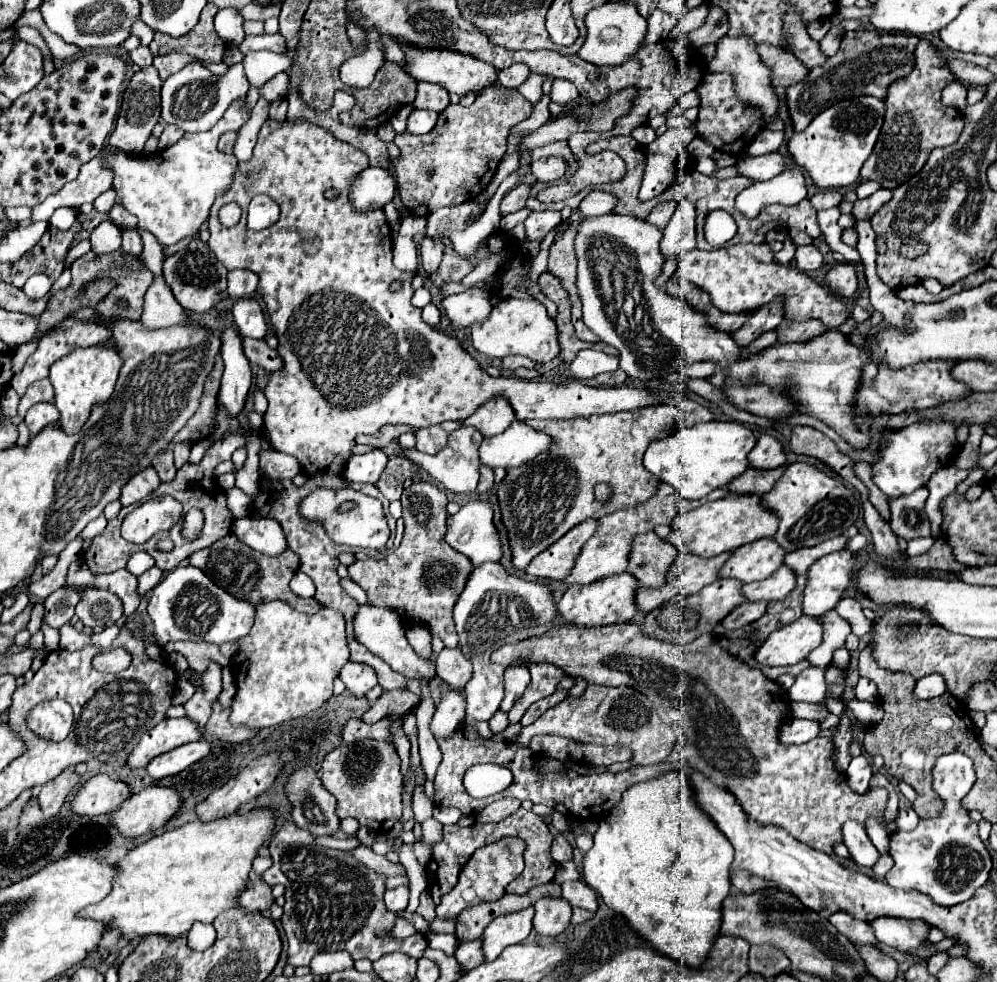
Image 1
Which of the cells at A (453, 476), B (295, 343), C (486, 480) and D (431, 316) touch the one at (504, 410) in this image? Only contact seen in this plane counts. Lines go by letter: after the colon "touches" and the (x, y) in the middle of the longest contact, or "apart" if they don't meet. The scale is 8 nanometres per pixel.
A: touches (475, 428)
B: touches (488, 399)
C: apart
D: apart

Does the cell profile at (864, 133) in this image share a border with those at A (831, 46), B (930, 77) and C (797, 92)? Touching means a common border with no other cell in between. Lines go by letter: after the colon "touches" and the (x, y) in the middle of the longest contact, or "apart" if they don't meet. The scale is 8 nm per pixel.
A: apart
B: touches (876, 139)
C: touches (834, 104)

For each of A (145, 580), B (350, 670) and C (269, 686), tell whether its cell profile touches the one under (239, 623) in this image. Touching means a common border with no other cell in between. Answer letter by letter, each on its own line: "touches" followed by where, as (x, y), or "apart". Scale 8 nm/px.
A: touches (159, 581)
B: apart
C: touches (252, 625)

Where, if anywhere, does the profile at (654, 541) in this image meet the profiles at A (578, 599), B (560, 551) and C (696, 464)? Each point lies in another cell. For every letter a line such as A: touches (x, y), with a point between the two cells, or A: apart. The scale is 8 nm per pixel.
A: touches (633, 575)
B: apart
C: apart

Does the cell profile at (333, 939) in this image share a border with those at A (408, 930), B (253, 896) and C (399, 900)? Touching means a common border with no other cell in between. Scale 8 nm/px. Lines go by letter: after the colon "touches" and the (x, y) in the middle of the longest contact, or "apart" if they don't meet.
A: touches (395, 937)
B: touches (266, 881)
C: touches (385, 903)

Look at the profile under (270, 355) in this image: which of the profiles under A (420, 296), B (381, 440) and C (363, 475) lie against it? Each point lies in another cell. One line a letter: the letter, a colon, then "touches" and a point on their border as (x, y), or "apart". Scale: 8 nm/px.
A: apart
B: apart
C: apart

